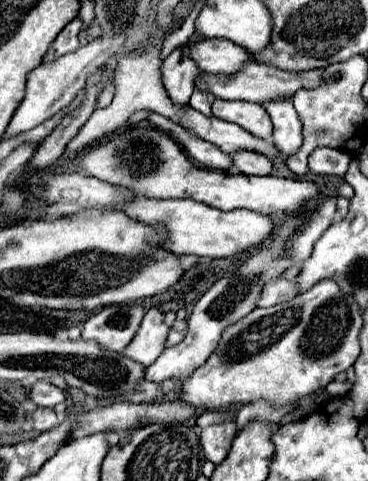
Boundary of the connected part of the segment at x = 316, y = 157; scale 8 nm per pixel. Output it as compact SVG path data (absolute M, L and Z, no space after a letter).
M317 148L309 156L309 170L313 174L327 174L327 176L345 176L351 156L343 150L331 148Z

